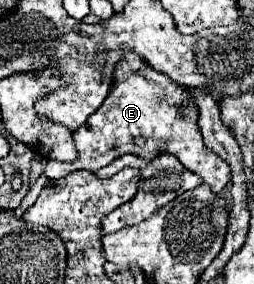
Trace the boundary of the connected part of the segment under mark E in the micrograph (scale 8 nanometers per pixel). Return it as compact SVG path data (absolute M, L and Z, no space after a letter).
M124 51L124 61L120 61L114 71L112 93L106 97L104 105L92 113L92 117L88 117L80 129L74 131L80 157L72 163L46 163L44 175L48 179L62 179L76 169L98 171L124 153L154 159L160 155L160 151L166 151L178 157L188 171L198 173L214 193L220 193L230 181L228 163L206 149L196 127L198 111L184 101L188 101L188 91L182 85L176 85L166 75L144 65L136 53Z

